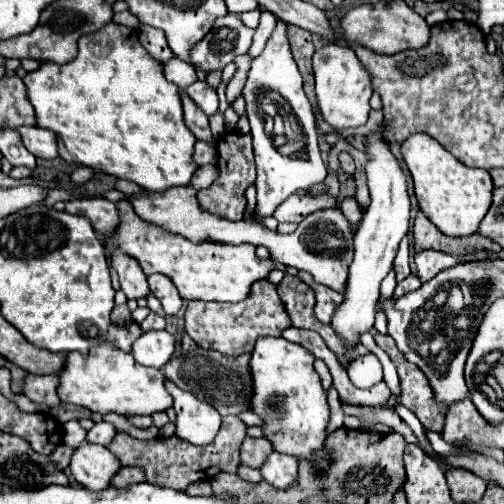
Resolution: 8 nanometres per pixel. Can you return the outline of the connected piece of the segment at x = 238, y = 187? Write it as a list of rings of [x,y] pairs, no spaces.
[[[230,131],[224,137],[220,137],[218,141],[218,179],[204,191],[198,191],[198,203],[202,205],[202,209],[216,213],[228,221],[240,221],[244,217],[244,209],[246,209],[246,197],[244,197],[244,189],[254,183],[256,179],[256,167],[254,167],[254,153],[252,153],[252,137],[250,135],[242,135],[238,131]]]

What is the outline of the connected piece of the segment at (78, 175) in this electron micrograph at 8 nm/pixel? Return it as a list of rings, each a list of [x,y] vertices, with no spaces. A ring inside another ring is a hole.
[[[79,166],[70,174],[70,180],[76,185],[82,185],[89,181],[94,174],[94,170],[90,167]]]

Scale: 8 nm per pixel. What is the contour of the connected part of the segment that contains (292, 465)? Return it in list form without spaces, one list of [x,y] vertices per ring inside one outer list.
[[[272,453],[260,467],[262,479],[278,489],[288,487],[298,475],[298,461],[290,455]]]

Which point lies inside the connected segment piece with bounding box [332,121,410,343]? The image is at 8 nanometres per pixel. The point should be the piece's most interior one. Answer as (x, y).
(386, 221)

